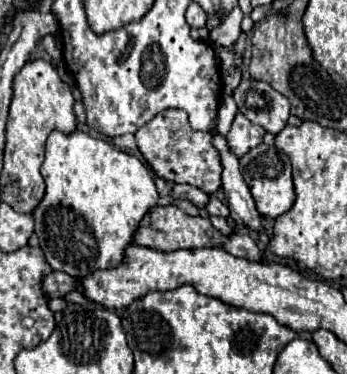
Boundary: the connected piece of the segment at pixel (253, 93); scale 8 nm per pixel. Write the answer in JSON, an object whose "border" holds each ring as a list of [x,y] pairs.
{"border":[[[244,78],[234,90],[234,100],[238,110],[266,132],[278,134],[286,126],[290,102],[266,82]]]}

